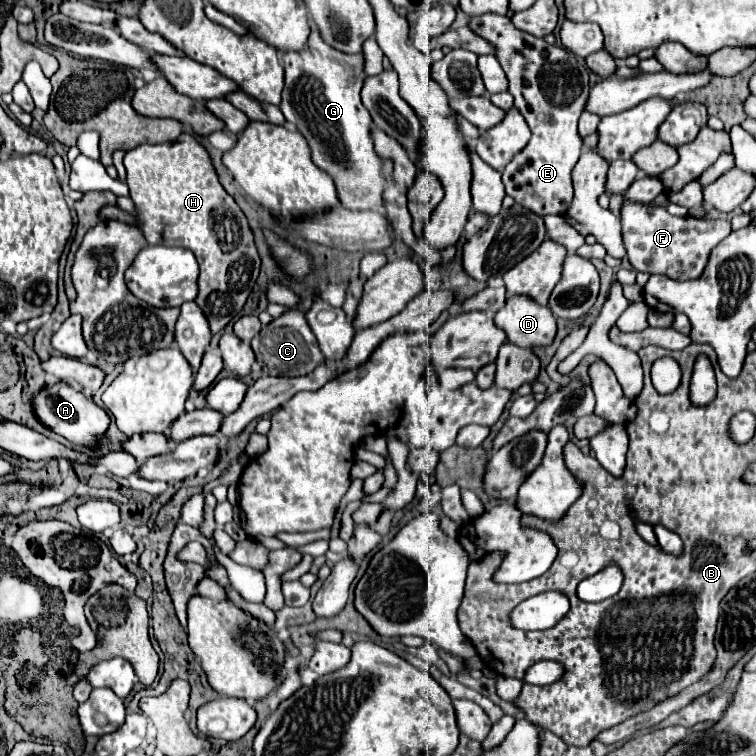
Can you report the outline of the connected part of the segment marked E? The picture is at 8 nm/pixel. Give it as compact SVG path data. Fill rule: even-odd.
M470 16L468 26L478 36L484 36L492 48L496 46L496 60L508 78L508 92L514 96L516 110L524 116L532 130L528 146L514 156L504 168L502 180L506 194L538 216L564 214L572 202L570 172L580 158L582 138L578 134L578 118L584 112L590 92L590 70L586 62L572 56L562 46L548 44L544 38L520 32L510 16Z

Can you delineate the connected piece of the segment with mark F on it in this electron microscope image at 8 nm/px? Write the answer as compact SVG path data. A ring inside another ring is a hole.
M632 200L622 202L622 240L628 260L636 272L664 274L674 280L694 280L704 272L708 256L716 244L720 244L732 226L728 220L698 220L692 216L672 216L662 206L636 204Z

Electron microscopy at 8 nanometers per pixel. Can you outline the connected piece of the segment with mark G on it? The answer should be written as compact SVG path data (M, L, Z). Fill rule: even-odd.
M312 24L308 36L308 50L304 52L284 52L282 54L286 78L282 90L280 110L288 122L292 122L298 132L306 138L312 162L332 176L340 204L348 210L374 210L382 206L382 192L388 186L388 180L382 174L382 160L372 144L372 118L364 104L360 102L360 90L364 86L364 54L344 54L324 44L318 28Z

